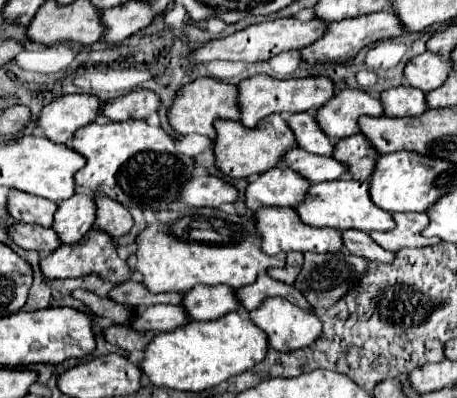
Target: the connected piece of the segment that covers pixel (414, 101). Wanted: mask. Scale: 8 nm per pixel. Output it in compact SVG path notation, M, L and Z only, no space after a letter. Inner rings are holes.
M399 85L393 89L381 91L379 99L383 103L383 115L389 115L389 117L415 117L427 109L423 91L415 87Z

